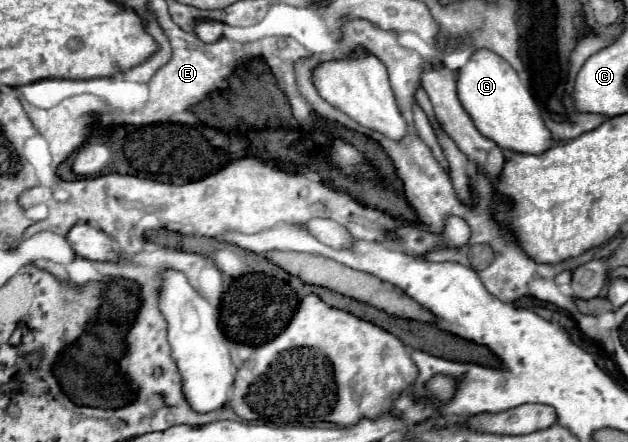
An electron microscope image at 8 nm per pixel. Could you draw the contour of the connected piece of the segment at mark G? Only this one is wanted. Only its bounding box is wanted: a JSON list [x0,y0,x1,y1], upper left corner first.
[456,49,552,153]

